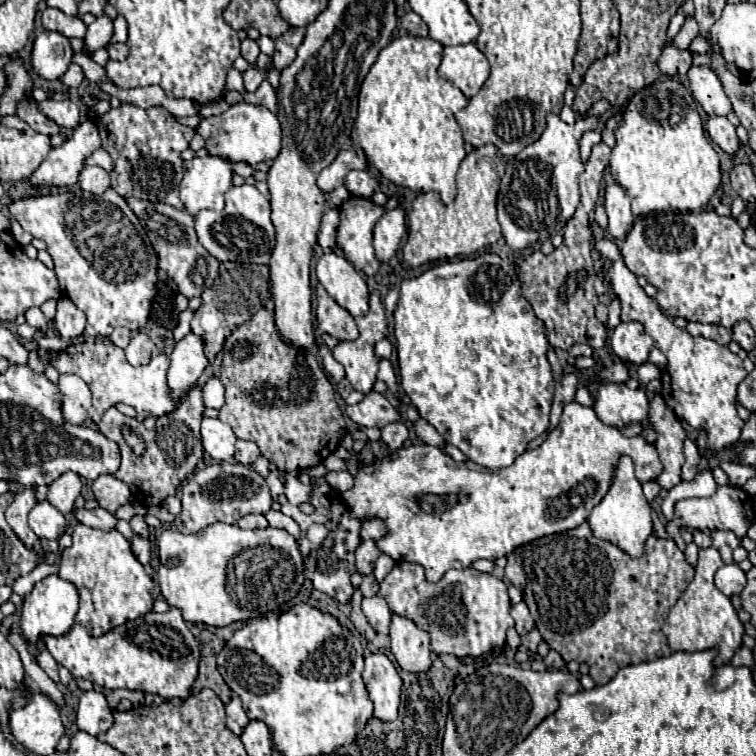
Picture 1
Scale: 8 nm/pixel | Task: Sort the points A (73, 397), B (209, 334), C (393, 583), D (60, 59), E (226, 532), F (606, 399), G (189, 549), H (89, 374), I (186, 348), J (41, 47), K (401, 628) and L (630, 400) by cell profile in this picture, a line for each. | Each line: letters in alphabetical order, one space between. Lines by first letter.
A
B
C
D J
E G
F L
H
I
K

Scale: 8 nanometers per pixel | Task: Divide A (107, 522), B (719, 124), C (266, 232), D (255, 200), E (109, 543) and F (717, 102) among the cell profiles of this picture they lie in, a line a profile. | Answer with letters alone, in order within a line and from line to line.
A
B
C D
E
F

